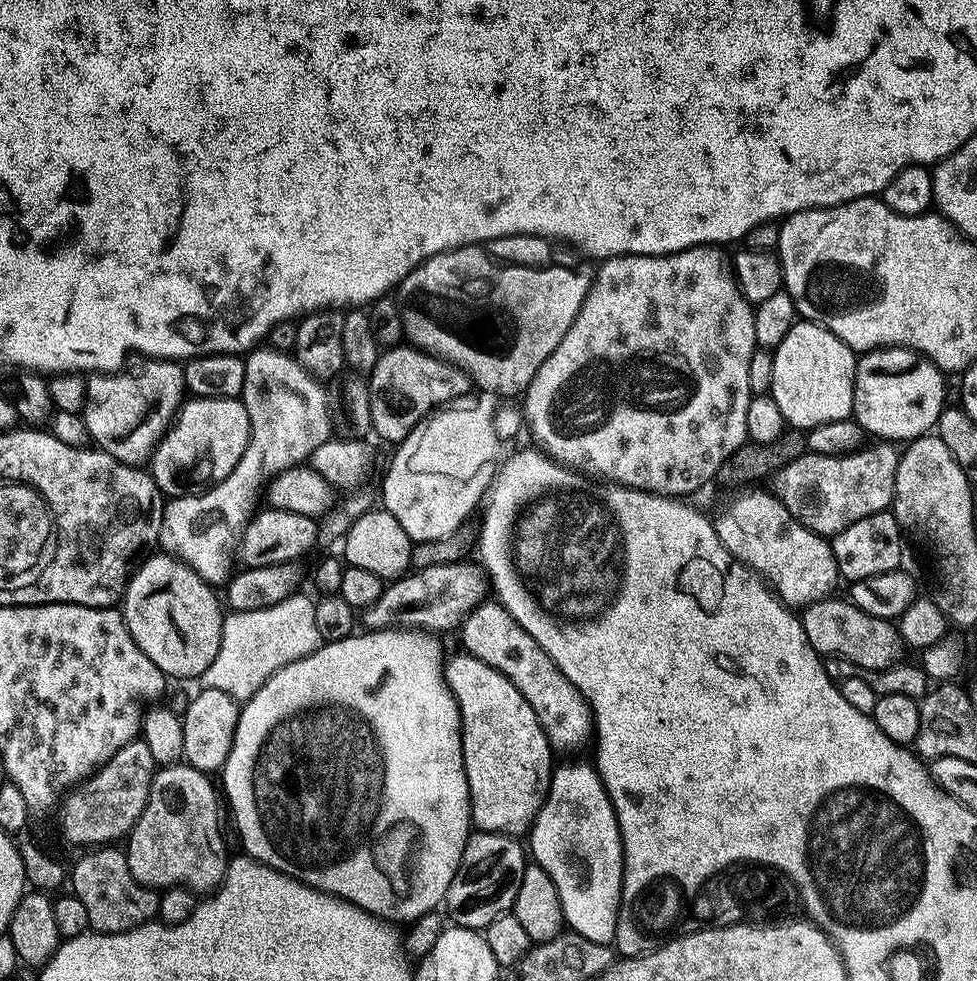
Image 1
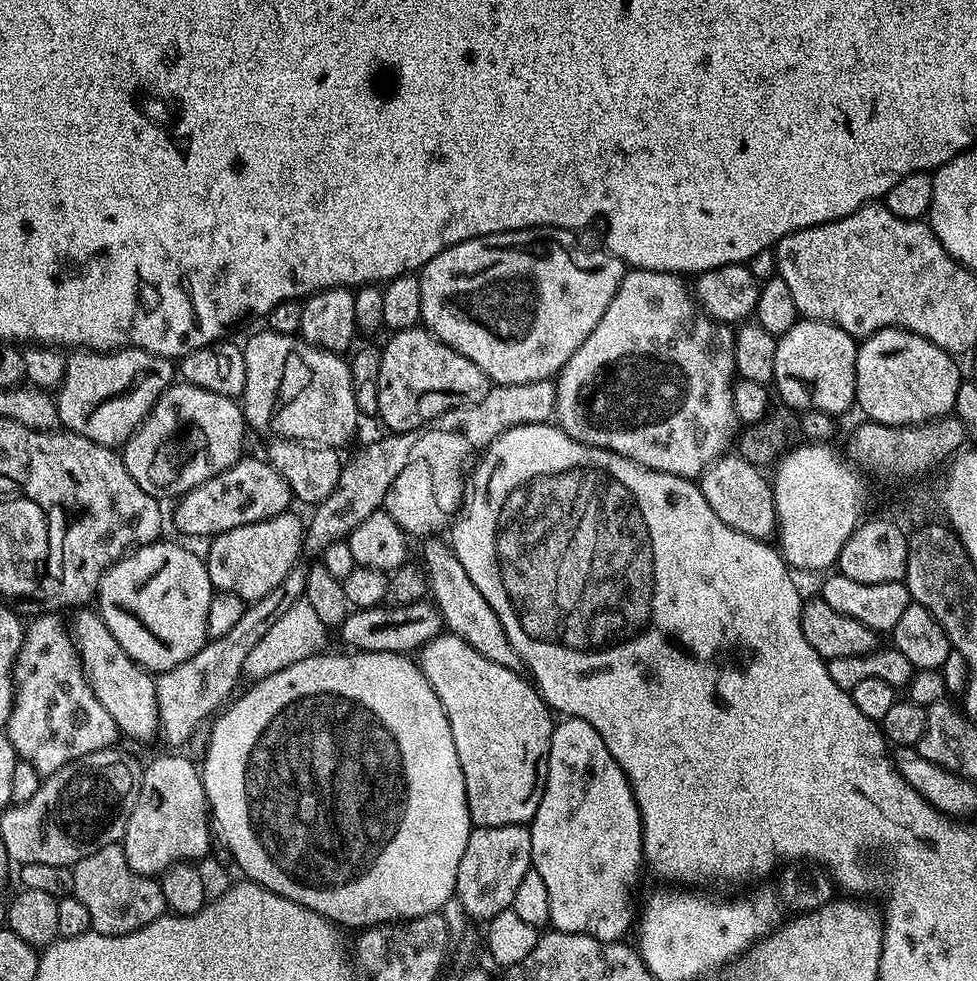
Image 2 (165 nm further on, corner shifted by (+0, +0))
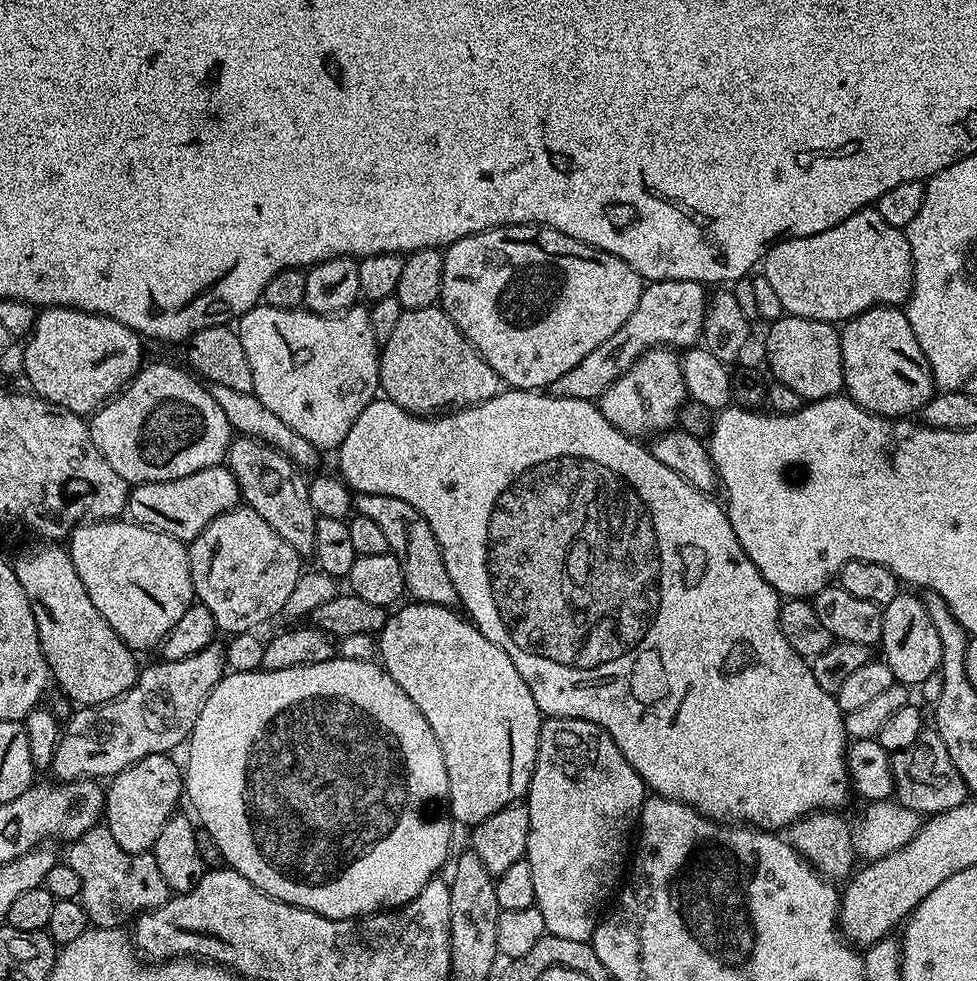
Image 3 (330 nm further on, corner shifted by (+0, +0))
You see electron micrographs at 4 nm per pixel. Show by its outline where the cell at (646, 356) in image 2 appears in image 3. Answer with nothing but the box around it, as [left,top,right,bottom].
[600,347,688,438]

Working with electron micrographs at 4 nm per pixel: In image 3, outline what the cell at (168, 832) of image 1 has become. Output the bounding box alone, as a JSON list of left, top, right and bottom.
[103,754,185,852]

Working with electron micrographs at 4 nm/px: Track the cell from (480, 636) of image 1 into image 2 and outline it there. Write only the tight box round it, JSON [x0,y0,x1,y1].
[420,538,520,669]

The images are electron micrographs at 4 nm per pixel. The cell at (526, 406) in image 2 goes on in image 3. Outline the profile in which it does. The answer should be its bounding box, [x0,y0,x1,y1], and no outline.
[551,280,709,401]

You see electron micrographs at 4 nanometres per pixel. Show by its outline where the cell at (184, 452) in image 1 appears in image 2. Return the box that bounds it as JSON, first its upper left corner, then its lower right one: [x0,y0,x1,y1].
[122,382,244,498]

